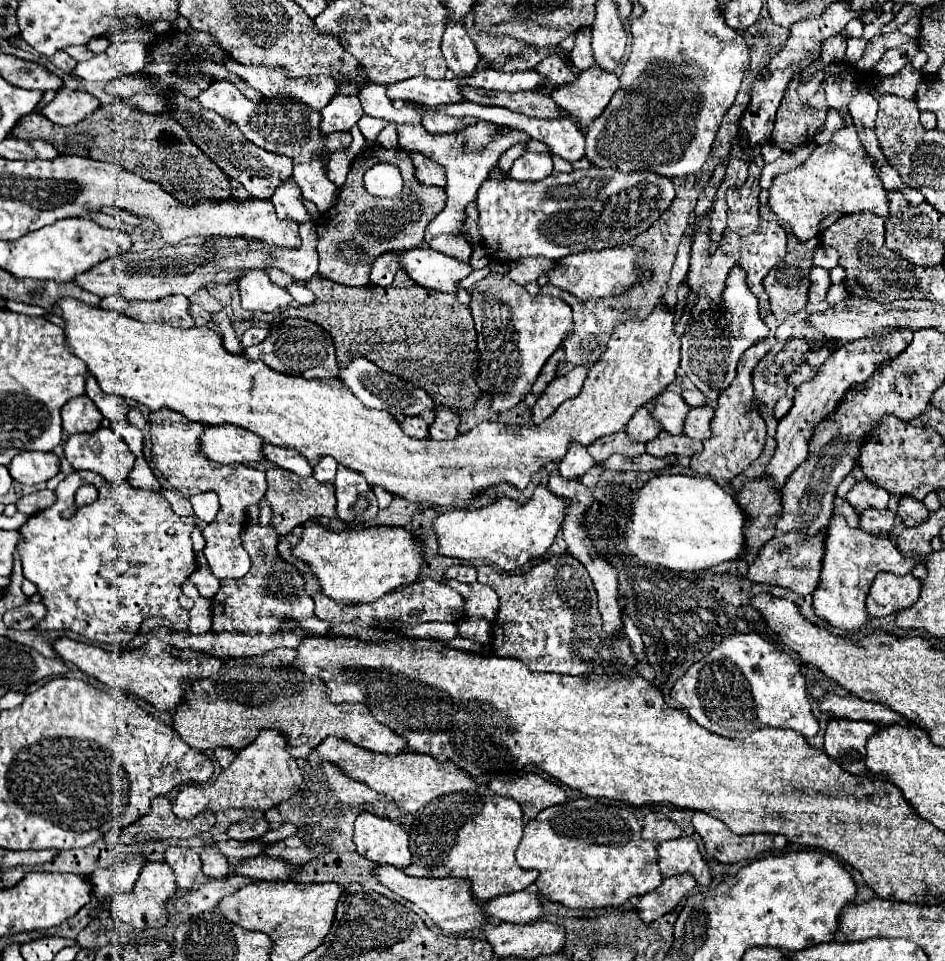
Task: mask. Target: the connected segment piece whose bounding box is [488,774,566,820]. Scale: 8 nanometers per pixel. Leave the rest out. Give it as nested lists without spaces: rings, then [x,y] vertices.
[[[526,774],[522,778],[508,780],[508,782],[490,780],[488,788],[494,794],[514,798],[520,804],[526,820],[532,820],[540,810],[548,806],[566,802],[566,790],[554,782],[544,780],[538,774]]]

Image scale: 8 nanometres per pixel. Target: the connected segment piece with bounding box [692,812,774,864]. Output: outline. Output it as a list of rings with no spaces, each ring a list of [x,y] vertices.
[[[694,812],[692,826],[704,840],[706,852],[722,864],[756,860],[772,850],[772,840],[774,840],[772,834],[736,836],[730,832],[730,828],[724,822],[720,822],[710,814]]]

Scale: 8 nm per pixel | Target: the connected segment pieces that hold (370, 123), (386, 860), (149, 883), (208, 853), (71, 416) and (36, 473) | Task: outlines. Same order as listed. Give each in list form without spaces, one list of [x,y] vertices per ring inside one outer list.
[[[362,116],[358,120],[358,128],[360,128],[360,132],[364,134],[364,138],[368,142],[376,142],[378,134],[386,124],[387,121],[380,118],[370,118],[370,116]]]
[[[360,814],[354,822],[352,842],[358,854],[376,864],[392,864],[396,868],[406,868],[412,864],[406,830],[388,818]]]
[[[150,862],[142,868],[138,882],[130,894],[112,894],[110,898],[110,912],[116,920],[122,920],[130,924],[136,930],[146,930],[146,928],[162,928],[168,922],[168,910],[166,902],[174,896],[176,892],[176,878],[172,868],[166,862]]]
[[[204,846],[200,850],[200,858],[202,858],[202,874],[206,878],[224,878],[230,872],[226,856],[222,856],[214,846]]]
[[[74,398],[62,408],[62,428],[66,434],[94,432],[100,428],[102,412],[90,402],[90,398]]]
[[[30,452],[30,454],[18,454],[14,462],[8,466],[12,478],[20,484],[40,484],[54,478],[60,470],[60,458],[54,452]]]

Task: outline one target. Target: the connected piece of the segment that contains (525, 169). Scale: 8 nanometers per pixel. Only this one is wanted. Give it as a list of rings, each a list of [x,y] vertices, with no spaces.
[[[524,152],[514,160],[510,178],[518,182],[540,182],[554,172],[552,156],[546,152]]]

